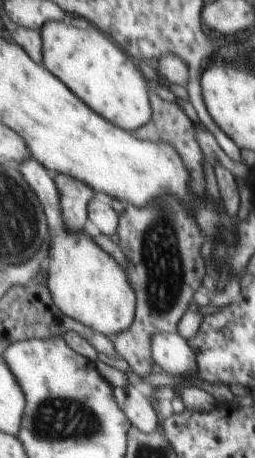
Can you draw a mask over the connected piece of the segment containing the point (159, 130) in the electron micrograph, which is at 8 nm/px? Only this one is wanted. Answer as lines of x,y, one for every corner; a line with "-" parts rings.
155,92
150,93
150,104
152,110
149,122
145,122
141,127
138,127
137,130
133,131
133,134
141,140
147,139
147,141
155,141
155,143
170,144
176,150
188,171
190,191
197,196
203,196
205,181
203,181
203,169
201,169
201,150
200,147
197,147
195,131
193,131
191,121
185,117
185,113
179,109
179,106
164,101

